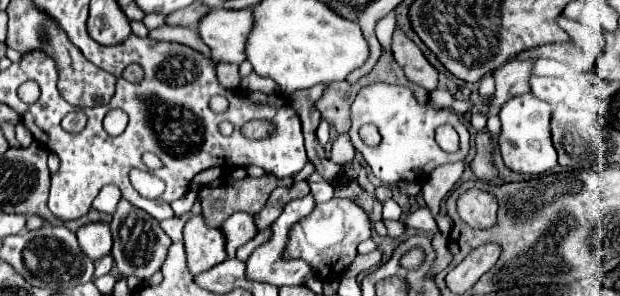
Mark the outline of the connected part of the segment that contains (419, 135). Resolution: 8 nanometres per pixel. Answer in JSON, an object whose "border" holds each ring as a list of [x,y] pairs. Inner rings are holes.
{"border":[[[374,82],[362,88],[352,104],[352,128],[350,128],[350,140],[356,150],[362,152],[364,160],[372,168],[372,174],[380,178],[384,184],[396,184],[400,178],[406,180],[426,180],[428,174],[438,164],[458,162],[460,156],[466,156],[468,152],[468,130],[462,124],[460,116],[450,110],[432,110],[430,106],[418,104],[412,90],[400,88],[396,84],[386,82]],[[364,124],[374,124],[382,136],[378,146],[368,144],[356,144],[356,134]],[[442,124],[450,124],[458,136],[460,136],[460,150],[454,154],[444,152],[436,140],[434,130]]]}

